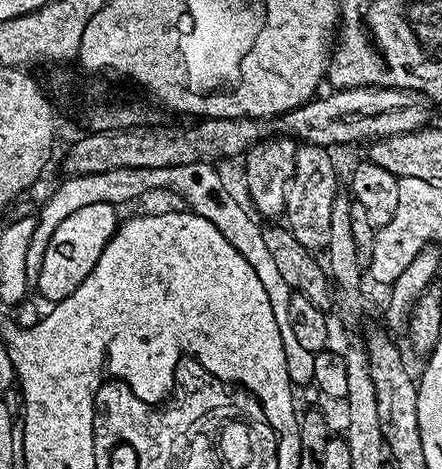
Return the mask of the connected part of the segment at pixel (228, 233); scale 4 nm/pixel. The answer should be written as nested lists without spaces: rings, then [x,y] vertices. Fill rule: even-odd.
[[[191,163],[185,167],[159,167],[158,169],[150,169],[147,165],[140,165],[140,167],[127,165],[124,168],[110,169],[108,172],[86,173],[85,176],[90,180],[90,205],[99,203],[123,205],[131,199],[138,198],[139,195],[146,194],[147,191],[168,190],[184,198],[183,206],[187,210],[198,213],[198,217],[206,217],[206,221],[218,225],[218,233],[222,233],[222,237],[226,237],[226,241],[230,241],[230,245],[234,245],[234,249],[238,249],[238,252],[246,257],[246,261],[250,263],[255,273],[258,273],[258,278],[262,281],[267,296],[270,297],[270,306],[274,309],[275,320],[278,321],[279,332],[282,335],[282,345],[285,346],[286,366],[290,381],[293,385],[311,384],[314,377],[316,353],[301,346],[297,335],[293,332],[293,325],[289,320],[293,289],[290,285],[286,285],[276,262],[272,260],[266,240],[262,237],[264,227],[256,224],[257,220],[253,212],[243,202],[240,204],[232,196],[231,189],[224,184],[223,177],[216,170],[217,168],[210,163]]]

